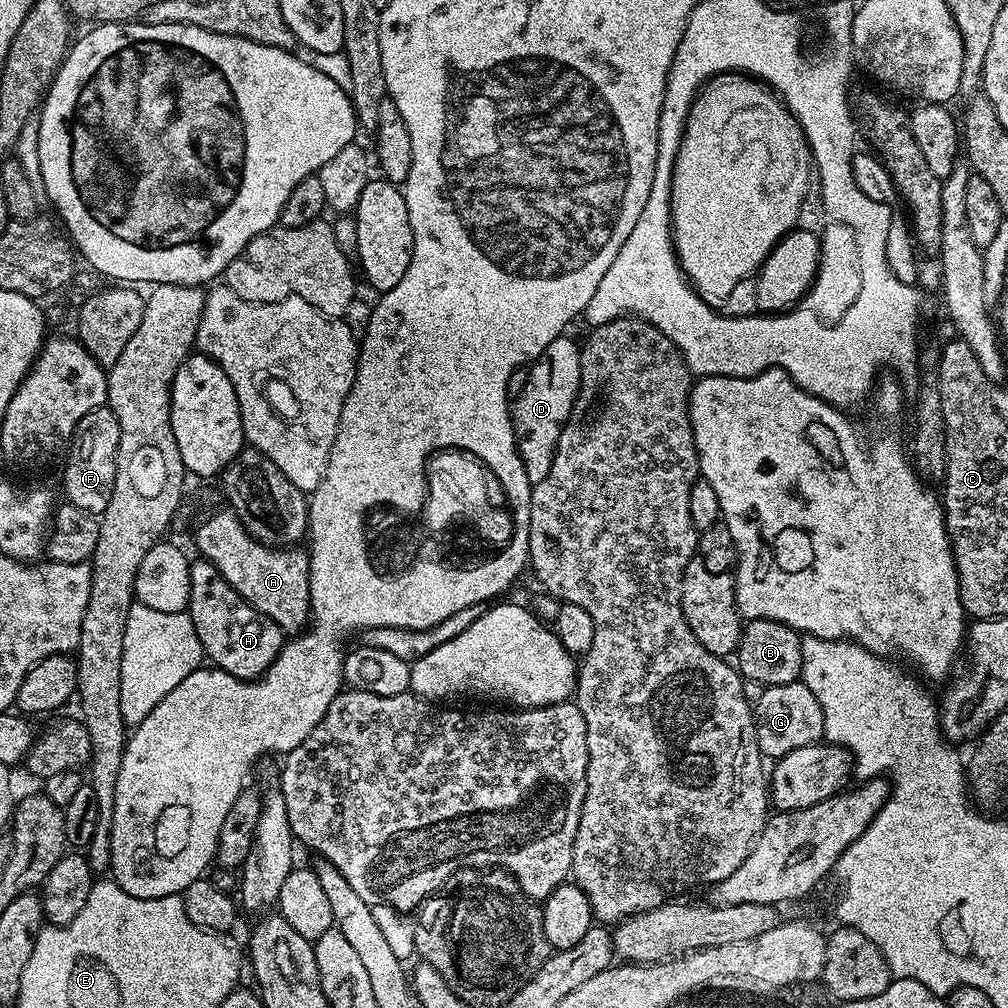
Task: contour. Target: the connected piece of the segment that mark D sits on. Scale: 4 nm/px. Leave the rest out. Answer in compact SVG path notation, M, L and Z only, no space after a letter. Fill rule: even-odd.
M565 334L554 338L544 353L532 361L528 368L526 390L522 390L522 394L518 394L518 398L510 404L518 454L522 458L522 466L526 466L526 478L530 478L532 485L542 482L542 478L550 474L558 438L571 420L572 407L578 398L581 345L575 344L570 336Z

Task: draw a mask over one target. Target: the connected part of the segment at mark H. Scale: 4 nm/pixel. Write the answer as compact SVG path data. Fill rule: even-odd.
M196 558L191 561L190 570L190 602L186 609L194 622L194 630L204 647L205 657L215 667L220 668L226 674L234 674L239 680L259 680L268 667L278 658L278 654L286 643L286 634L266 614L262 614L250 602L242 599L224 578L218 574L218 570L209 560Z

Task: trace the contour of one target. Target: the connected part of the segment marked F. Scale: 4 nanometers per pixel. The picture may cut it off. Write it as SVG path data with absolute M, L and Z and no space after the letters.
M96 408L82 422L78 422L76 433L66 449L68 465L64 468L64 492L67 503L78 506L84 512L99 514L110 506L110 494L114 494L114 474L118 458L120 427L112 409Z

